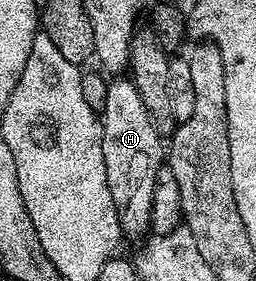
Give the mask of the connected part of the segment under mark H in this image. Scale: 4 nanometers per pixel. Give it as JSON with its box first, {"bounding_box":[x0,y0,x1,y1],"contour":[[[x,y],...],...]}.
{"bounding_box":[100,80,166,238],"contour":[[[109,80],[100,126],[102,155],[106,159],[106,183],[110,187],[110,195],[114,195],[120,232],[125,238],[143,238],[152,223],[150,211],[154,203],[154,179],[158,179],[158,171],[165,164],[166,145],[160,142],[163,141],[162,135],[154,127],[150,111],[146,111],[132,80]]]}

